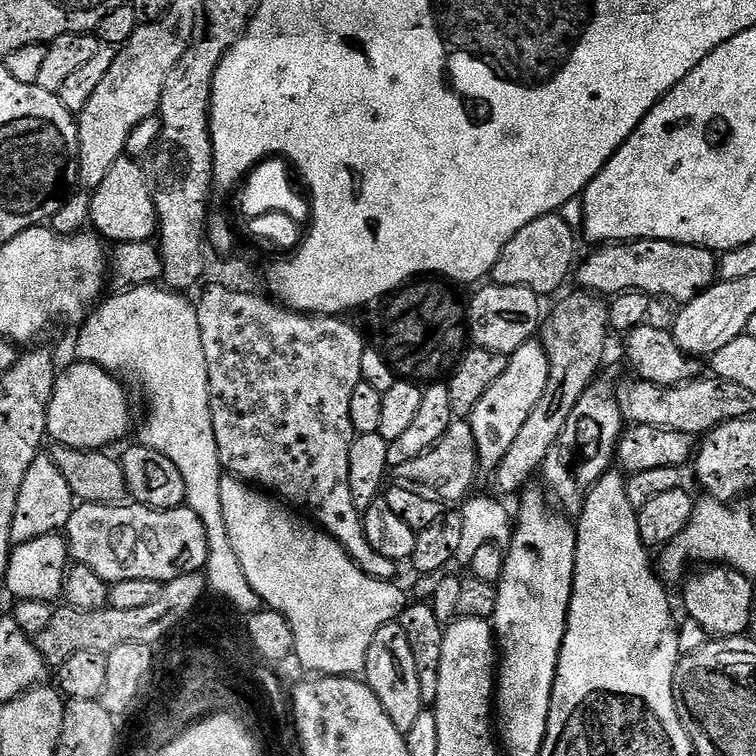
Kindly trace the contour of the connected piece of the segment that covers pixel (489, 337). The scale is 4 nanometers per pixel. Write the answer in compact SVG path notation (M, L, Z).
M491 286L484 288L469 303L466 308L466 323L473 345L487 352L497 352L506 357L511 357L524 344L533 343L532 336L541 331L540 320L541 297L535 292L525 288L501 288Z

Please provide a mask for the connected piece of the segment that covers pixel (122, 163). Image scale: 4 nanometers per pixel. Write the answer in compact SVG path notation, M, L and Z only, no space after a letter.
M121 158L114 170L106 176L106 182L96 188L90 196L92 201L91 227L97 228L105 241L118 244L144 244L157 235L158 217L152 201L149 177L140 169L141 165L131 158Z

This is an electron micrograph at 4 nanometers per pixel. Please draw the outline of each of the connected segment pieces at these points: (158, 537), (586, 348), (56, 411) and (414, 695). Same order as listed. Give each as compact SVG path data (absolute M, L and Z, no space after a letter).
M85 504L73 507L66 525L66 539L73 561L85 564L87 571L97 581L108 580L109 585L127 580L158 580L171 582L179 576L200 572L208 562L206 530L192 508L181 506L165 512L149 510L143 506L113 506L110 504Z
M581 295L581 300L576 300L572 305L564 304L552 316L552 324L545 323L542 328L542 343L544 352L548 355L550 362L550 382L548 383L548 394L544 396L539 406L532 411L526 426L522 426L522 434L514 440L514 446L506 454L506 458L495 469L496 484L504 492L516 492L527 489L528 483L532 480L532 475L539 473L544 466L553 447L558 442L574 406L578 406L578 400L589 386L601 375L600 367L604 364L604 347L608 344L608 334L610 335L609 315L610 308L604 304L600 298L593 298L591 295Z
M112 374L100 376L72 376L69 380L61 379L48 403L48 436L57 440L57 445L81 450L104 450L107 444L120 440L132 424L132 412L128 409L128 396L119 379Z
M389 626L383 628L368 651L368 666L366 683L372 692L382 702L382 710L394 722L398 731L407 734L414 730L421 712L426 705L422 698L422 686L418 686L418 666L414 666L414 650L410 650L410 642L406 642L403 627Z

